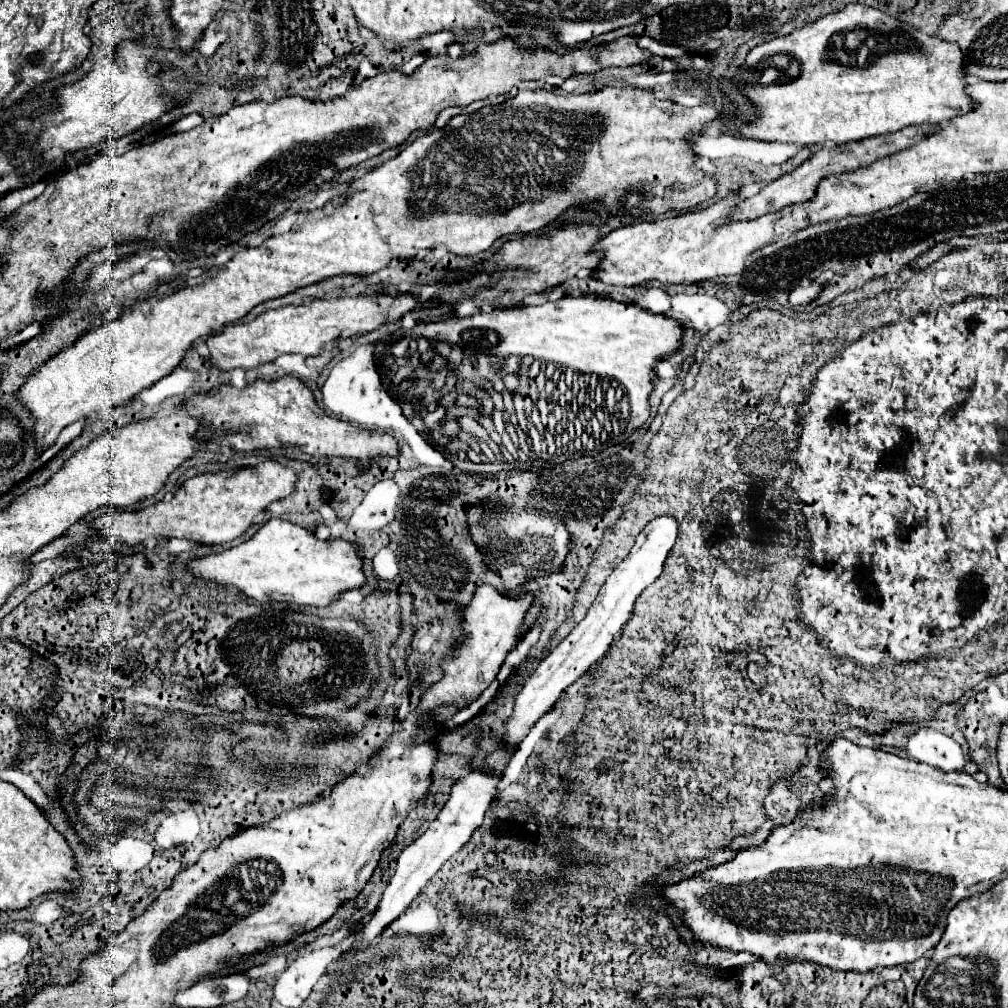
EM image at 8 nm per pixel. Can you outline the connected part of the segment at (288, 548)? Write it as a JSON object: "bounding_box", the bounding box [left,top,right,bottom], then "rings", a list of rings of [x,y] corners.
{"bounding_box":[188,518,366,606],"rings":[[[282,518],[268,520],[250,540],[230,550],[192,560],[188,570],[206,582],[232,586],[256,602],[280,600],[308,606],[328,606],[342,592],[362,588],[366,584],[358,544],[342,538],[320,540],[310,530]]]}

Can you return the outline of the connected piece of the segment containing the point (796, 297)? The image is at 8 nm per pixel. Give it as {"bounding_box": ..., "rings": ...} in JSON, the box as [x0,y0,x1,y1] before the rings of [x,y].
{"bounding_box":[790,282,822,306],"rings":[[[818,282],[808,284],[808,286],[800,286],[794,292],[790,292],[790,304],[794,304],[794,306],[810,304],[820,296],[820,292],[822,292],[822,286]]]}

